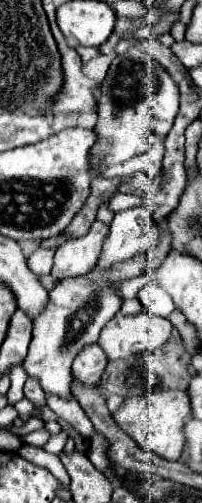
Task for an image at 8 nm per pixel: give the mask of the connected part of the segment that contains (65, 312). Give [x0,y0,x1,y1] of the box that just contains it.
[24,251,148,399]

